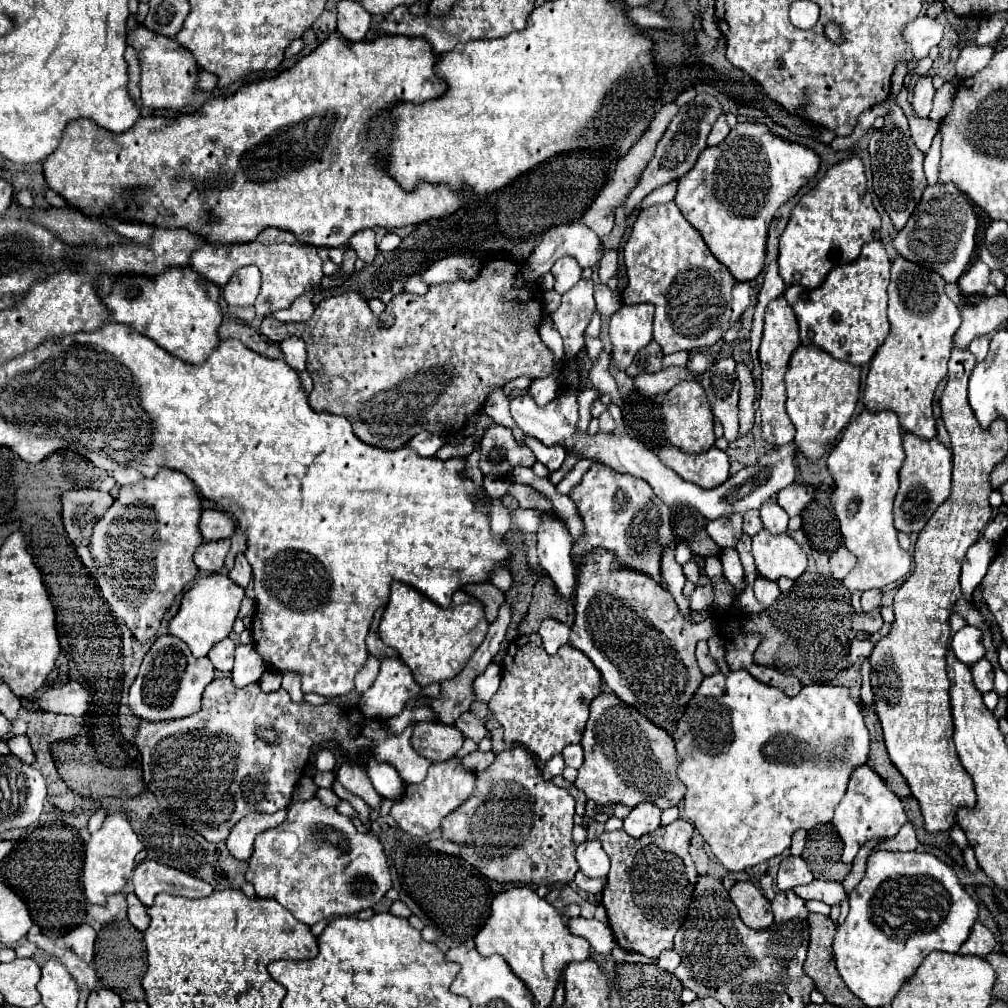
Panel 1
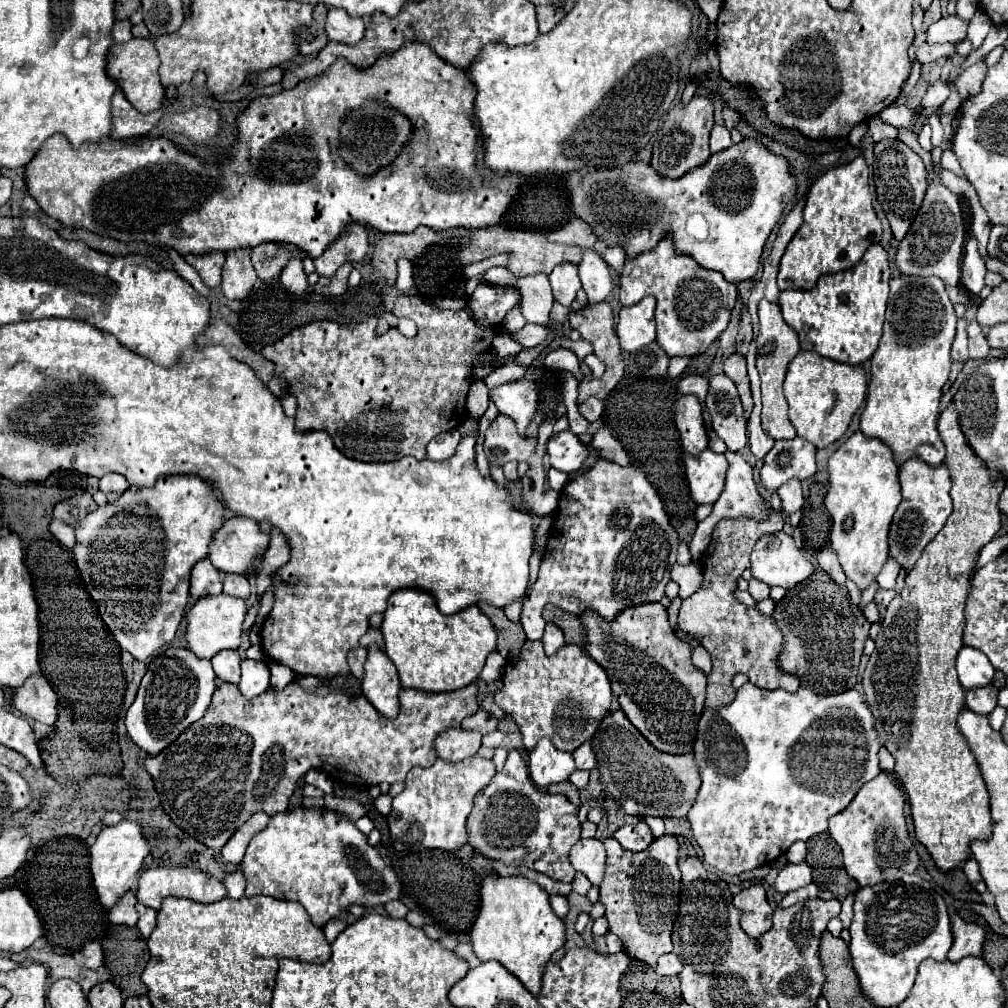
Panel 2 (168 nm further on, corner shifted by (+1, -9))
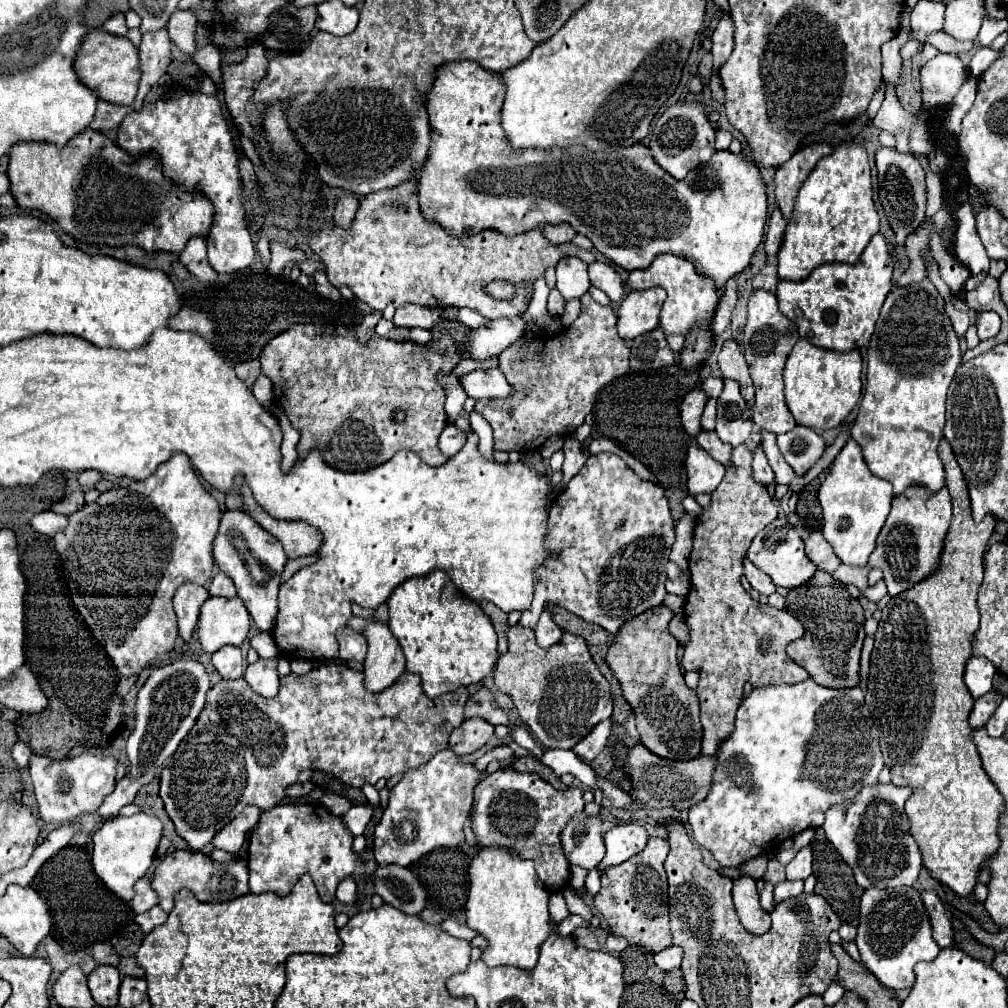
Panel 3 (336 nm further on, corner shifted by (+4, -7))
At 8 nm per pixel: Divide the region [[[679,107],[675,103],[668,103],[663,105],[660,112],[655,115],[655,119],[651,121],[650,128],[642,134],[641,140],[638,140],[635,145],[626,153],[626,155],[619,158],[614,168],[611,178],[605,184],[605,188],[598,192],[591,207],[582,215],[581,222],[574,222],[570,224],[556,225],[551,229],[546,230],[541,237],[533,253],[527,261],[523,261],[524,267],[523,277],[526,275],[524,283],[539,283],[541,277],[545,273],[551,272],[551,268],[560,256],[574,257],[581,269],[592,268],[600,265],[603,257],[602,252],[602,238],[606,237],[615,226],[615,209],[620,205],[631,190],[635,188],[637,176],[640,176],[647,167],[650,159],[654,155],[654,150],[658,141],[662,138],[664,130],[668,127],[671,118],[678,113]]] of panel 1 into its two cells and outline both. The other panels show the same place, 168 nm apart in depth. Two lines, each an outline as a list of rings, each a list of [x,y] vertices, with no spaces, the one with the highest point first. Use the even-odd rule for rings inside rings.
[[[675,103],[663,105],[660,112],[655,115],[655,119],[651,121],[650,128],[642,134],[641,140],[638,140],[626,155],[619,158],[611,178],[607,181],[607,184],[605,184],[605,188],[598,192],[591,207],[585,211],[584,215],[582,215],[581,222],[587,227],[590,227],[594,233],[598,234],[598,237],[606,237],[610,231],[613,230],[613,227],[615,226],[615,209],[625,198],[627,198],[627,195],[630,194],[631,190],[635,188],[637,176],[640,176],[645,167],[647,167],[650,159],[652,159],[654,155],[656,144],[658,144],[658,141],[662,138],[664,130],[668,127],[671,118],[674,118],[674,115],[676,115],[678,111],[679,107]]]
[[[574,222],[570,224],[556,225],[551,229],[546,230],[541,237],[533,253],[527,261],[523,261],[524,267],[523,277],[526,275],[524,283],[539,283],[541,277],[545,273],[551,272],[551,268],[560,256],[574,257],[581,269],[592,268],[600,265],[603,257],[602,238],[594,233],[590,227],[587,227],[582,222]]]

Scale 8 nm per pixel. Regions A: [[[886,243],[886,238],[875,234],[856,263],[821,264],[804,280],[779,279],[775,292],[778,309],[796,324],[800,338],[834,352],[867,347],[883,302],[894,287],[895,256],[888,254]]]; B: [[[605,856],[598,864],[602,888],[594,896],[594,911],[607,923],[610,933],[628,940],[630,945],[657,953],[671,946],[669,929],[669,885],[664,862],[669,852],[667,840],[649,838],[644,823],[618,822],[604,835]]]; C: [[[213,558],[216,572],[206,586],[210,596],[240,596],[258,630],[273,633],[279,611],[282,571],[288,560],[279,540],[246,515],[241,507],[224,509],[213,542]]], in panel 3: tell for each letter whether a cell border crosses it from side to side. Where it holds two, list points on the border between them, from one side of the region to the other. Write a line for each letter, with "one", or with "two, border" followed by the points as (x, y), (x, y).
A: one
B: two, border (649, 838), (643, 848), (636, 854), (618, 865), (608, 867), (600, 874)
C: two, border (216, 570), (223, 571), (233, 581), (237, 594)

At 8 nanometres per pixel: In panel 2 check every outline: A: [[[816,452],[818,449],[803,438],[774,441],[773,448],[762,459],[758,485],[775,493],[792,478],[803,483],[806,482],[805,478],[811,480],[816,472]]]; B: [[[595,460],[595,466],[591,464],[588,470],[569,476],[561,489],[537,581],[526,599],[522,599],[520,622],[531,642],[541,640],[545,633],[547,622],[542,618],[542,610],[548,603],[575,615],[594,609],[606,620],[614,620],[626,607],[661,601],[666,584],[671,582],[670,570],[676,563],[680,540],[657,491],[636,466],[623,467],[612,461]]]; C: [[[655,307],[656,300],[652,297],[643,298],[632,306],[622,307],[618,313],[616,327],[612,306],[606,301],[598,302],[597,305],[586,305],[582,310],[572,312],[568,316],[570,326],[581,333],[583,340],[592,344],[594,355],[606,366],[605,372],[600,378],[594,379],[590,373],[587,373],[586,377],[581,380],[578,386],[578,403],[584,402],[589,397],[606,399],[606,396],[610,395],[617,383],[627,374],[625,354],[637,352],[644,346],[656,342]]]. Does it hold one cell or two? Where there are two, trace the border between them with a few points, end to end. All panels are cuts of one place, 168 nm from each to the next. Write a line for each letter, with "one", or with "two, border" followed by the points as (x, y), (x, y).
A: one
B: one
C: two, border (616, 327), (615, 333), (619, 347), (625, 353)

